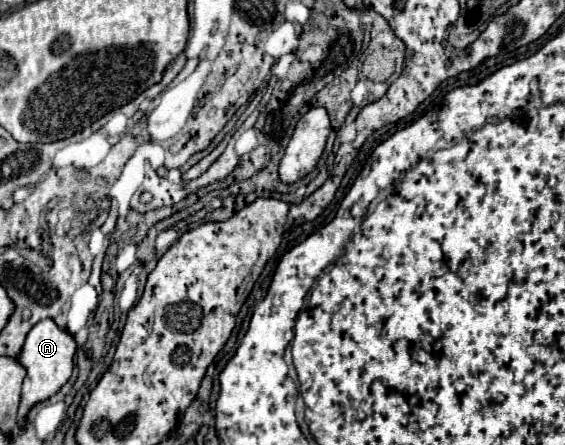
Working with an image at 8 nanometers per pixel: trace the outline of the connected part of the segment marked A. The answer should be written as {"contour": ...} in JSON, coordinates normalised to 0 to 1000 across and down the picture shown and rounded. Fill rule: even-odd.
{"contour":[[[88,715],[67,724],[50,746],[42,782],[32,800],[32,813],[46,827],[46,849],[39,863],[39,899],[35,899],[35,921],[32,921],[32,962],[42,962],[42,944],[46,944],[50,926],[67,903],[85,899],[120,858],[127,827],[131,827],[131,796],[135,796],[131,760],[117,742],[106,742]]]}

